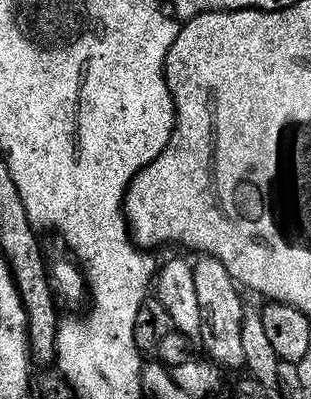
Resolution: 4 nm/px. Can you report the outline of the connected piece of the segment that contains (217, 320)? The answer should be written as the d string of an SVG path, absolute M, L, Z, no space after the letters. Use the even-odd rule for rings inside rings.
M202 256L193 263L196 276L196 296L200 304L200 320L202 321L202 337L200 346L207 350L209 357L215 363L227 364L231 362L239 368L245 367L244 343L240 336L242 331L242 315L244 305L238 296L240 287L234 277L220 264L220 260L209 256Z

